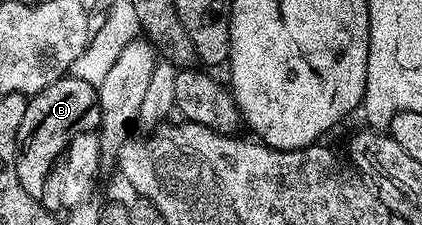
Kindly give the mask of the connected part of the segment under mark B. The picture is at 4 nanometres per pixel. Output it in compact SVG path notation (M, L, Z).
M66 76L55 80L55 84L47 84L47 88L32 95L31 102L32 113L37 113L37 118L27 116L23 124L19 124L17 171L19 184L23 184L27 196L40 200L49 174L68 151L69 141L76 134L87 134L98 129L100 96L98 87L92 86L87 80Z

